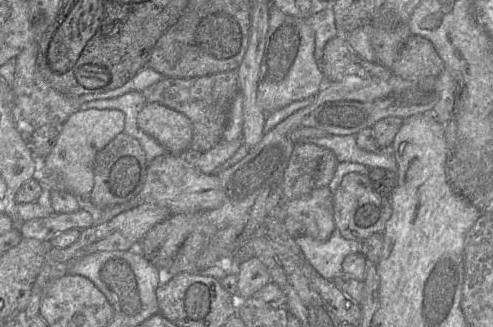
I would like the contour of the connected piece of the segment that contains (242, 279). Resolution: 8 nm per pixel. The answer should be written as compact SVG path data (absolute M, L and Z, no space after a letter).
M251 258L240 263L237 267L237 298L251 298L257 291L271 282L266 266L258 259Z

